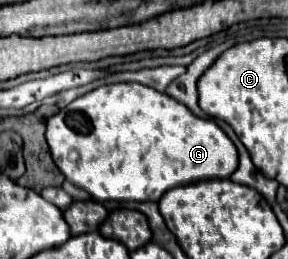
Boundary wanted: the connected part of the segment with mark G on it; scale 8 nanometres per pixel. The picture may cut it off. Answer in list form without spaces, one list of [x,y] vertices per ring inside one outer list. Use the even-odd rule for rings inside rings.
[[[141,83],[103,85],[75,99],[47,119],[45,139],[67,181],[85,189],[97,201],[159,201],[167,189],[203,179],[227,179],[237,169],[237,149],[215,121],[195,117],[167,93]]]

